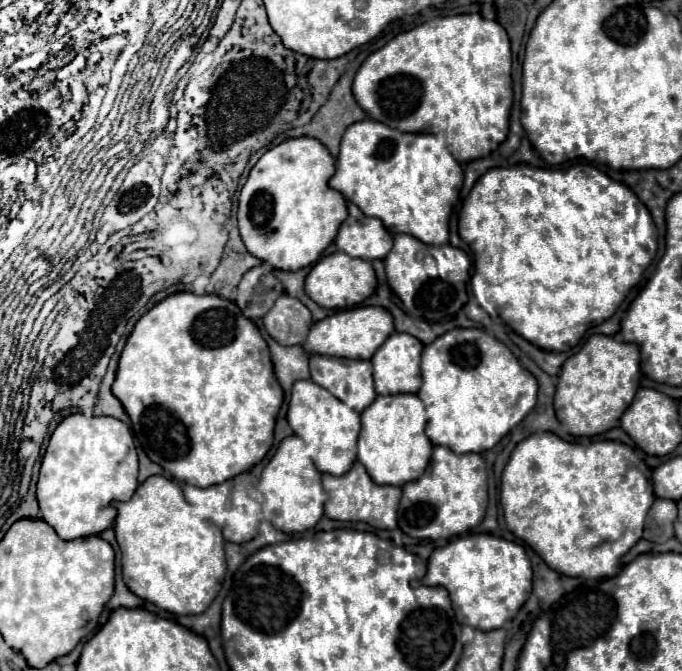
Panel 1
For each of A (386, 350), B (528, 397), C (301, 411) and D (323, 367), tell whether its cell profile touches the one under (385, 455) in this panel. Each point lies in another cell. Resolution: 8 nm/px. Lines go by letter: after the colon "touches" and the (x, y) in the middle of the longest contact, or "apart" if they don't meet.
A: touches (397, 393)
B: touches (426, 420)
C: touches (358, 436)
D: touches (369, 404)

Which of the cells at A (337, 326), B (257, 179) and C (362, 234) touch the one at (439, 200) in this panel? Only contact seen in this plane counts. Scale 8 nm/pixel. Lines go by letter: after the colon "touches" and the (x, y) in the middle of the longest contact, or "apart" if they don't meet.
A: apart
B: touches (336, 188)
C: touches (372, 216)

